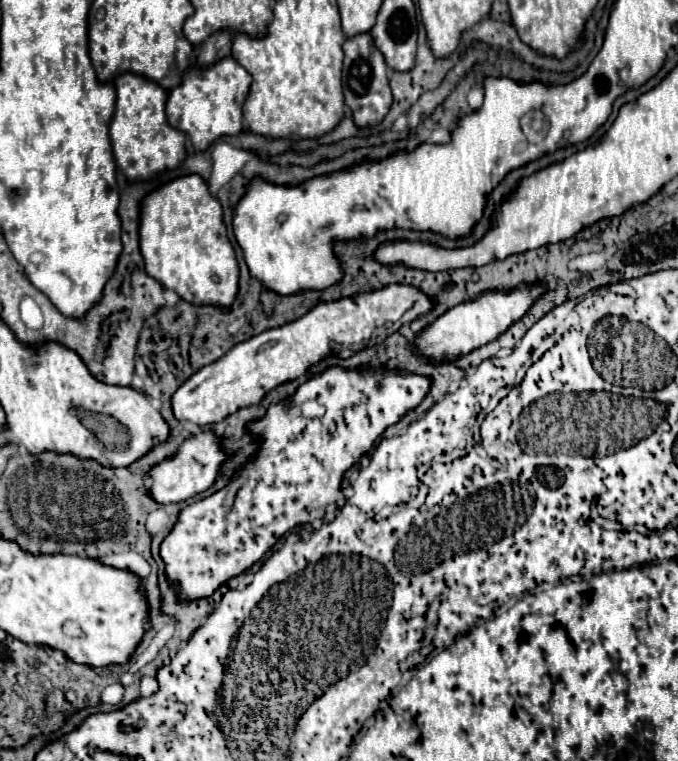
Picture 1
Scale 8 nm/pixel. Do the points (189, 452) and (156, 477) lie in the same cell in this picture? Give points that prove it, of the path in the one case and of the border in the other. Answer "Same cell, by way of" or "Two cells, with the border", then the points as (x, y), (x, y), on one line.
Same cell, by way of (174, 466)

